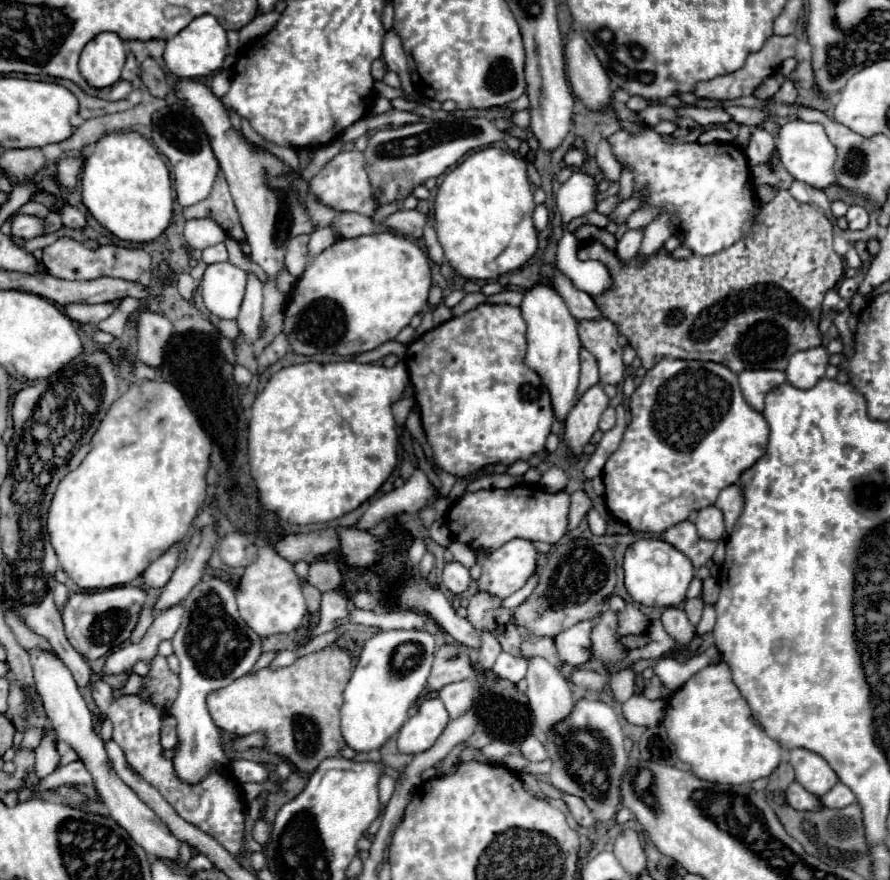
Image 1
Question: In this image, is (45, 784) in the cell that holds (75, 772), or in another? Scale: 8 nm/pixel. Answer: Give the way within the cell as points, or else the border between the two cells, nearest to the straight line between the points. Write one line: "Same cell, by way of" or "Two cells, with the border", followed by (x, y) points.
Same cell, by way of (60, 778)

